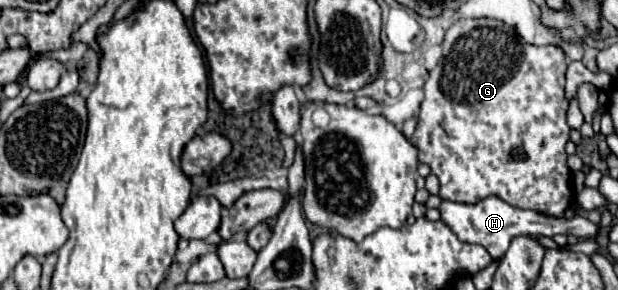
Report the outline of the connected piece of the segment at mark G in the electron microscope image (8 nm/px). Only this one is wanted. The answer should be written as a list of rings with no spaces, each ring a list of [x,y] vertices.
[[[463,18],[457,20],[445,34],[443,40],[443,58],[439,60],[439,64],[429,72],[429,78],[423,86],[425,90],[425,98],[421,102],[421,110],[419,110],[419,124],[415,128],[415,134],[411,136],[411,142],[417,146],[419,150],[419,162],[427,164],[431,168],[431,174],[435,174],[439,178],[441,184],[441,192],[439,196],[443,200],[451,200],[451,202],[465,202],[465,204],[477,204],[489,196],[497,196],[503,202],[521,208],[521,210],[535,210],[539,214],[545,216],[555,216],[561,218],[565,214],[565,210],[569,208],[569,204],[573,202],[573,188],[571,188],[571,170],[567,168],[567,154],[565,154],[565,144],[569,142],[569,126],[565,120],[567,114],[567,106],[569,100],[565,98],[565,70],[567,70],[569,60],[565,58],[565,54],[561,52],[561,48],[555,46],[531,46],[525,44],[517,32],[501,22],[501,20],[493,20],[493,18]]]

